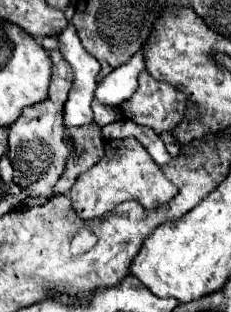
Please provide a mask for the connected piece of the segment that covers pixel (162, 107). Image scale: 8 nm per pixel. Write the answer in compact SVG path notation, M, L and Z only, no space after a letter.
M146 71L138 77L136 93L120 105L122 115L138 125L154 129L158 135L170 131L184 117L186 97L176 87L164 85L162 81L152 79Z

